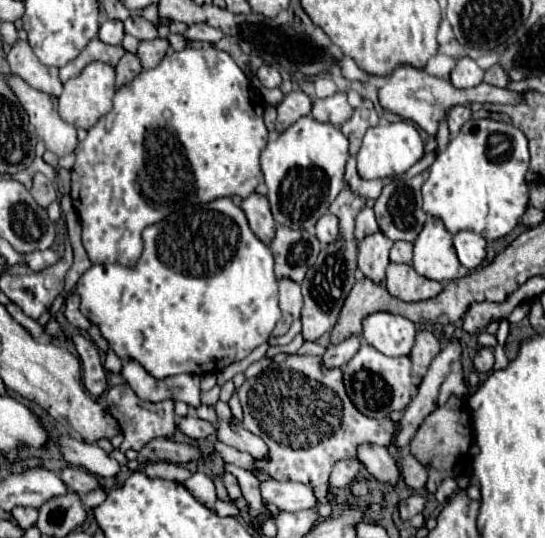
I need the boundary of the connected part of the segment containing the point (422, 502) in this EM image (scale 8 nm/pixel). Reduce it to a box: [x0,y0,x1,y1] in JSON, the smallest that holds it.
[400,494,426,520]

